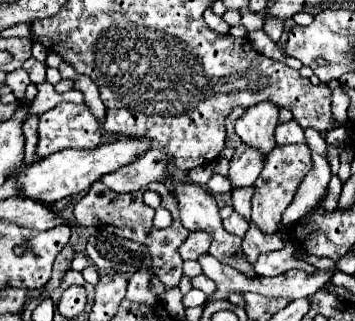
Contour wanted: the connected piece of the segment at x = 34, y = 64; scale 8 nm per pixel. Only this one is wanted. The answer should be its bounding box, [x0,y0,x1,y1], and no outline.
[23,58,45,84]

